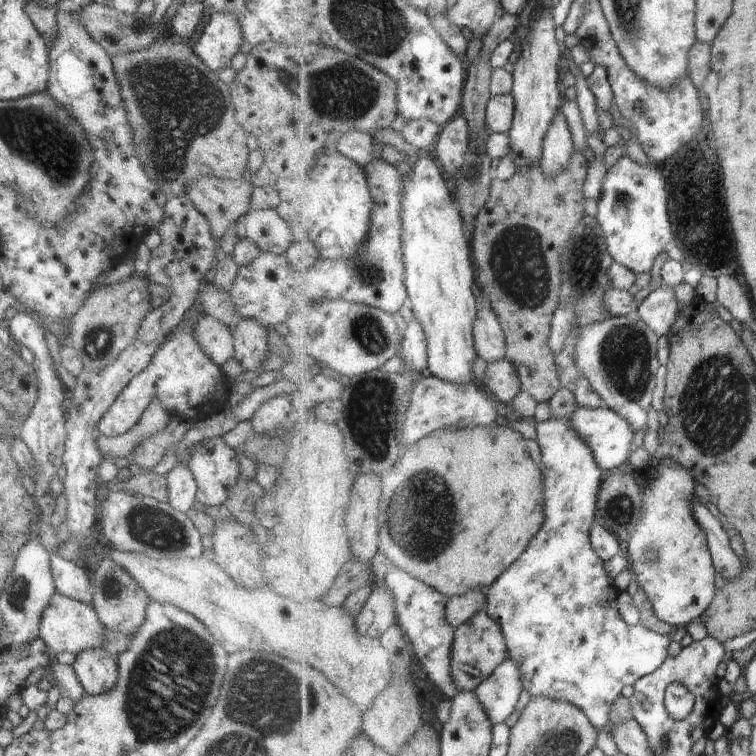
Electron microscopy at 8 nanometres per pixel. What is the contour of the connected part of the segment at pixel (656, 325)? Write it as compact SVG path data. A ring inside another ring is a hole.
M663 284L643 300L637 317L644 320L658 336L668 337L680 314L678 304L675 288Z

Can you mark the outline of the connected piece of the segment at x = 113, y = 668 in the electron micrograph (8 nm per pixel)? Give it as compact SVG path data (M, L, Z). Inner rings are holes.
M84 650L71 667L87 694L104 694L118 682L117 662L105 650Z

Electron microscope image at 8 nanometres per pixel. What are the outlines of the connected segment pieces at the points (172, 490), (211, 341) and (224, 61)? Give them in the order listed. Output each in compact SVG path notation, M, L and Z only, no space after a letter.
M178 463L170 472L164 474L167 480L168 503L180 512L194 507L197 501L198 486L188 466Z
M202 316L194 328L202 352L219 367L234 356L232 331L215 318Z
M211 12L210 21L191 48L208 68L218 73L221 68L233 66L233 57L244 41L240 24L234 16Z

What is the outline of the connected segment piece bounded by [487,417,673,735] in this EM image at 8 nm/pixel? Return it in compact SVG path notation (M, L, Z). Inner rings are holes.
M556 418L548 422L540 422L536 424L538 438L542 445L544 458L540 466L544 474L544 508L546 508L546 524L538 534L538 538L532 541L529 549L520 558L520 562L514 562L503 576L500 576L494 584L488 589L488 612L495 618L502 626L504 634L506 634L507 643L509 646L510 658L518 662L520 670L523 671L524 686L525 689L530 692L532 697L538 698L538 696L548 696L552 700L566 700L566 702L572 702L576 706L580 706L584 712L595 723L598 730L607 730L608 733L614 735L614 722L612 722L612 706L618 702L618 698L624 694L624 688L628 686L634 686L641 678L656 672L661 666L667 663L670 656L670 646L672 646L672 635L664 635L651 630L651 628L645 627L640 624L638 626L632 626L624 620L622 614L620 614L620 607L618 606L618 598L620 598L622 591L616 586L616 582L610 578L608 570L606 570L606 562L600 558L600 553L594 550L594 544L592 544L592 529L595 526L595 522L598 519L598 500L600 500L600 490L602 490L604 482L604 469L600 466L592 450L592 446L576 432L576 428L570 424L570 418Z

